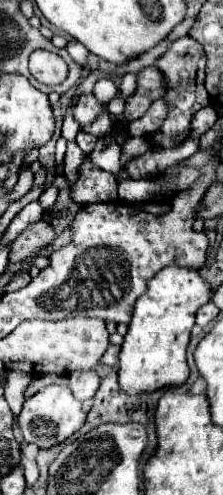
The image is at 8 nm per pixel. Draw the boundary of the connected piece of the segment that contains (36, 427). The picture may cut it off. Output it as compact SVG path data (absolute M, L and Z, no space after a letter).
M58 384L46 386L38 394L28 398L18 416L18 426L22 430L24 440L36 444L38 448L52 448L60 442L64 442L84 422L86 422L86 412L82 408L82 402L78 398L74 398L74 394L68 386L58 386Z

